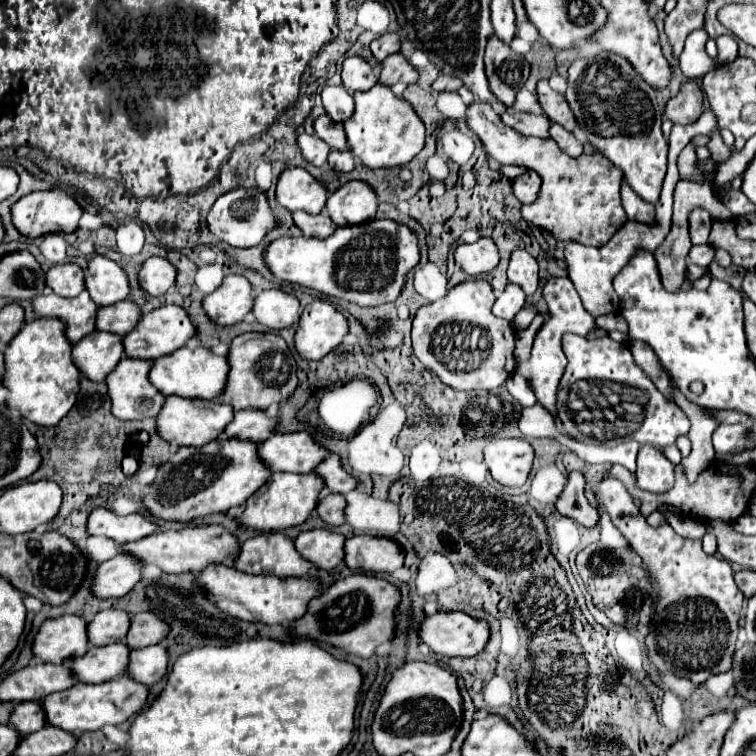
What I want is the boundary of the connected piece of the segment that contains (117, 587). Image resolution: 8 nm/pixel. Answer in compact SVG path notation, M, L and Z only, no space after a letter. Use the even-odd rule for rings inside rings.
M123 553L105 563L95 571L95 577L89 585L91 595L97 599L111 599L127 595L133 585L141 579L141 565L135 557Z

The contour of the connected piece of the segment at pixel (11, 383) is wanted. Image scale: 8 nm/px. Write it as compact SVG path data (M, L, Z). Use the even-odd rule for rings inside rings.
M35 319L15 335L5 349L3 387L9 391L5 405L41 427L57 425L73 407L79 391L79 371L71 361L71 343L59 319Z

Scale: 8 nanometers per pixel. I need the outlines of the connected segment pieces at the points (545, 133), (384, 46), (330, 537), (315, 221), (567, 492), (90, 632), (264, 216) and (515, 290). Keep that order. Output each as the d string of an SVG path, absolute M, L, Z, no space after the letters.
M501 113L503 121L517 129L517 133L525 135L525 137L541 137L541 139L547 139L549 137L549 119L547 115L533 115L533 113L517 113L517 115L507 115L507 113Z
M385 33L385 35L381 35L379 39L375 39L371 43L371 53L381 63L385 57L397 53L399 51L399 45L401 45L401 39L399 39L397 33Z
M311 529L295 537L295 549L317 569L331 571L343 563L345 537L329 529Z
M295 211L293 213L293 223L301 229L301 233L305 237L327 239L335 231L335 225L325 211L321 211L319 215L309 215L305 211Z
M577 471L569 473L567 485L565 485L563 493L559 495L559 499L555 501L555 509L561 515L575 519L577 523L581 523L585 527L595 527L595 523L599 521L599 509L591 507L583 489L585 489L583 475Z
M107 609L99 611L91 623L87 623L87 639L91 645L111 645L125 639L131 617L125 611Z
M233 189L221 195L207 215L207 229L231 247L253 247L275 227L275 217L267 205L265 193L253 189Z
M509 283L501 293L501 297L497 297L493 305L493 315L505 321L513 321L515 315L523 309L523 305L525 305L525 293L521 291L521 287L515 287L513 283Z

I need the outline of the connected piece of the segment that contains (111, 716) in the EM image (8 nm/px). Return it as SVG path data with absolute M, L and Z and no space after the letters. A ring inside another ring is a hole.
M125 675L109 679L105 683L87 685L87 683L75 683L73 687L51 693L41 701L41 707L45 711L45 721L53 727L61 727L69 733L85 733L85 731L97 731L103 725L121 725L131 715L135 715L147 699L147 687L141 683L131 681Z

